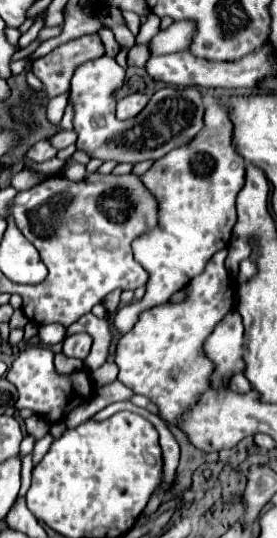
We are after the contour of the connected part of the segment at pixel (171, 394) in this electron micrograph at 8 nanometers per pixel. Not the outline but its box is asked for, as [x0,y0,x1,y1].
[115,249,235,425]

